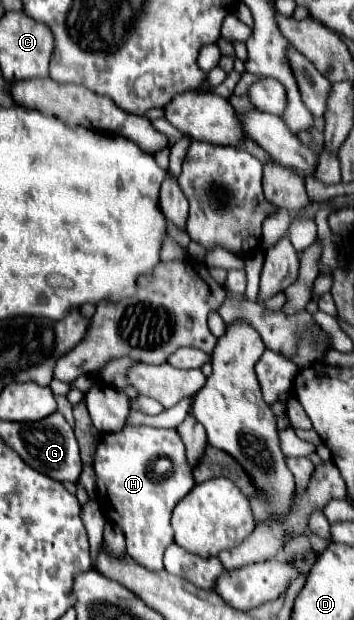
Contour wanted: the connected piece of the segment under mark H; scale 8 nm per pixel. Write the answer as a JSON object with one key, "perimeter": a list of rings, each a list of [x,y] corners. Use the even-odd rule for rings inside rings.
{"perimeter":[[[124,426],[120,432],[104,434],[100,446],[94,456],[94,472],[96,472],[96,500],[104,512],[104,516],[118,524],[126,538],[126,552],[144,568],[148,570],[162,570],[162,556],[164,550],[174,542],[174,532],[170,526],[170,516],[176,506],[192,488],[192,468],[186,460],[186,448],[172,428],[152,428],[152,426]],[[152,466],[162,466],[160,474],[152,470]]]}

